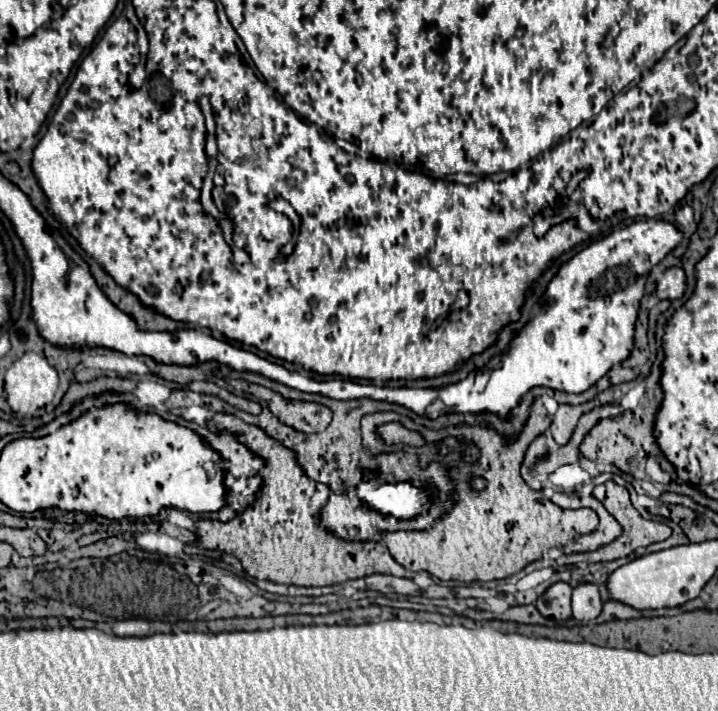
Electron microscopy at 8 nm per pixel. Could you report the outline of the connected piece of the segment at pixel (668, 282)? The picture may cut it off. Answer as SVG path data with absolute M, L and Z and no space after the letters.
M682 267L668 269L656 287L656 295L660 299L670 299L670 301L680 299L684 295L684 291L686 291L686 275L684 275Z

